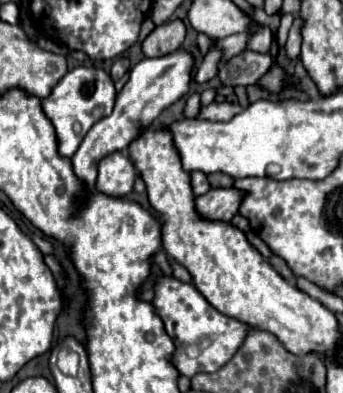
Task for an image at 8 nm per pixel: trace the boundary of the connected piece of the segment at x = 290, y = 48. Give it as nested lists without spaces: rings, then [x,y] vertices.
[[[294,19],[294,25],[288,33],[288,41],[286,41],[286,57],[290,61],[298,59],[300,57],[300,43],[302,43],[302,37],[300,37],[300,21]]]

